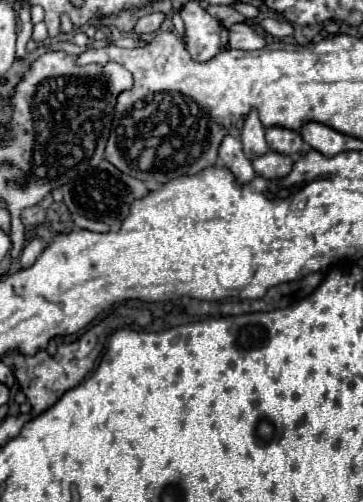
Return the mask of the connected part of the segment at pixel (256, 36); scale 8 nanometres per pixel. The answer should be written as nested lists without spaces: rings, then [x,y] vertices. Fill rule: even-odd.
[[[234,24],[230,28],[230,48],[238,50],[260,50],[266,46],[266,38],[248,24]]]

